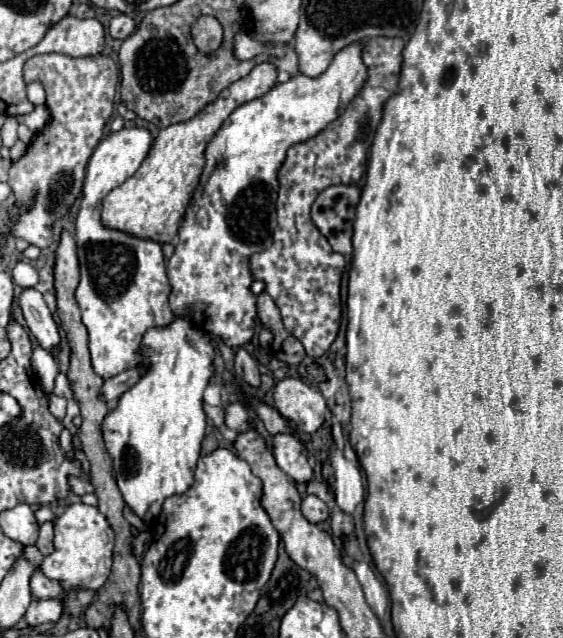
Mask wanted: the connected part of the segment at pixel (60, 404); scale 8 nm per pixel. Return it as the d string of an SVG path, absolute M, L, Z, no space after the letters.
M48 394L48 404L50 404L50 412L62 420L66 416L66 398L56 396L56 394Z

